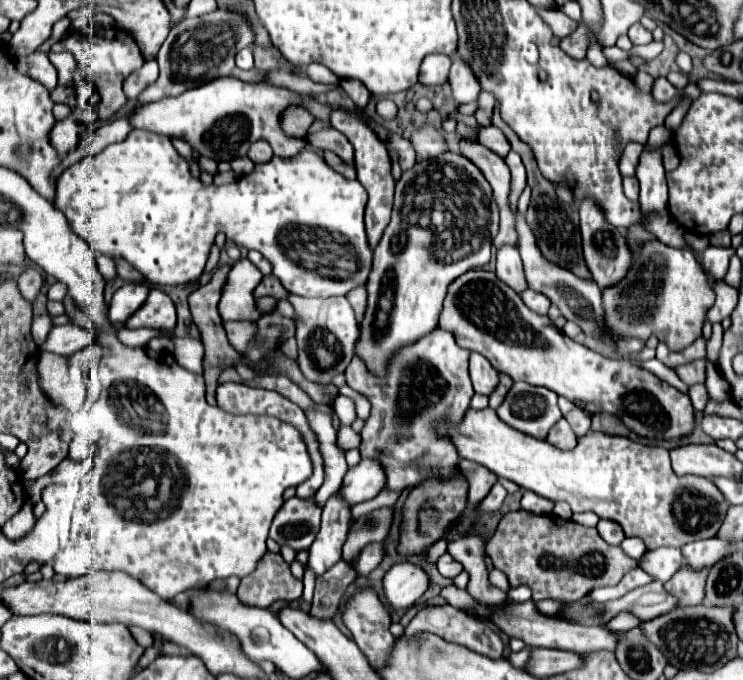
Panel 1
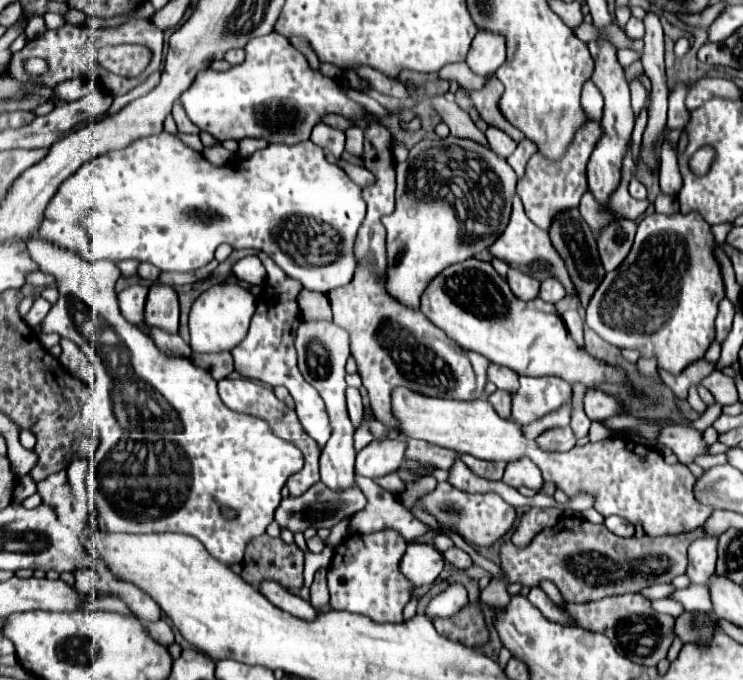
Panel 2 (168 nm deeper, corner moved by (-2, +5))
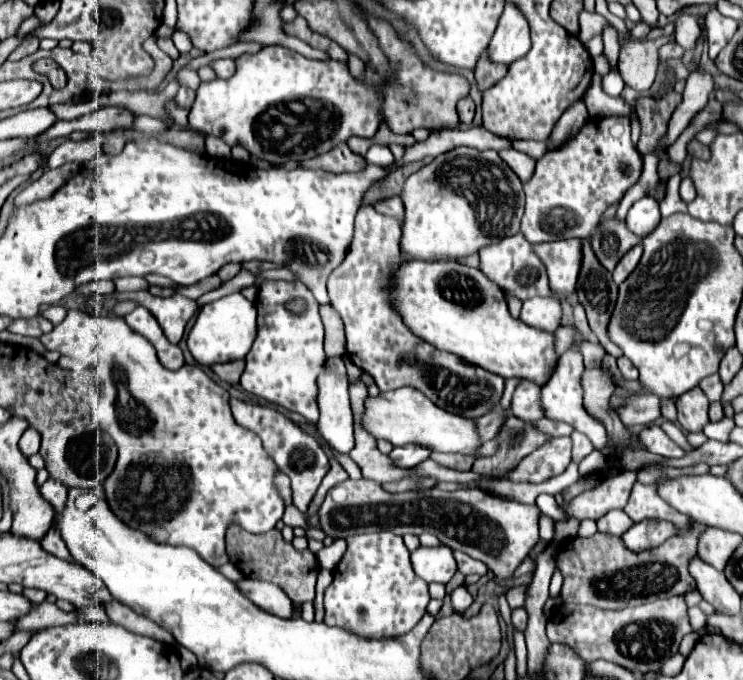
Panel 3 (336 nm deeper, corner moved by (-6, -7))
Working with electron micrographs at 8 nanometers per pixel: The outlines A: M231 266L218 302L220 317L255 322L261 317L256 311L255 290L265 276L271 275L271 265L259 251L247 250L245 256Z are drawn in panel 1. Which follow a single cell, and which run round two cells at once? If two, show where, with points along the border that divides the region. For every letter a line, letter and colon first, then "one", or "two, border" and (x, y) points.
A: two, border (245, 255), (255, 266), (265, 275)

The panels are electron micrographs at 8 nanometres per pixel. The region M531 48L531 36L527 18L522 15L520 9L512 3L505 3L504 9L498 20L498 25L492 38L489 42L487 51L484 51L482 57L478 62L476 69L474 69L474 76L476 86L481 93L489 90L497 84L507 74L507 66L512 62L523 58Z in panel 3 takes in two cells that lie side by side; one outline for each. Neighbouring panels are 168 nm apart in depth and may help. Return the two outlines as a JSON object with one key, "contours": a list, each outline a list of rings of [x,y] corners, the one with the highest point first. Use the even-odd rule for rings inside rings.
{"contours":[[[[505,3],[498,25],[487,49],[487,59],[493,64],[510,66],[523,58],[531,48],[527,18],[512,3]]],[[[484,51],[482,57],[478,62],[476,69],[474,69],[474,76],[476,86],[481,93],[489,90],[497,84],[507,74],[507,67],[503,64],[493,64],[487,59],[487,51]]]]}

